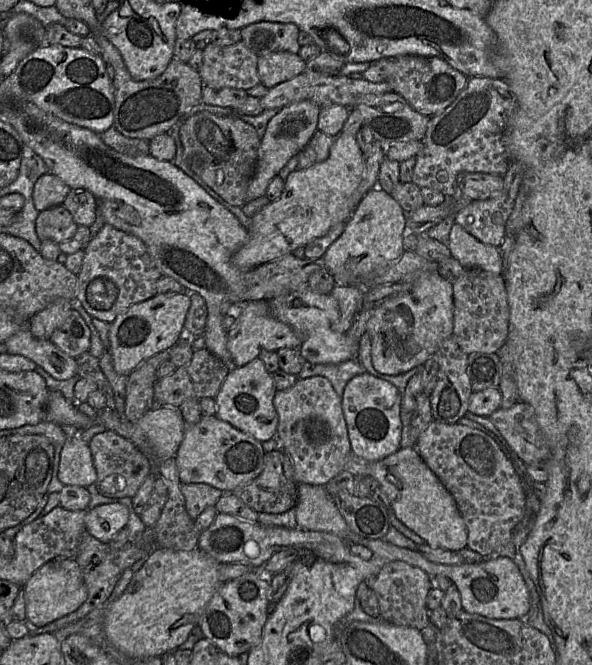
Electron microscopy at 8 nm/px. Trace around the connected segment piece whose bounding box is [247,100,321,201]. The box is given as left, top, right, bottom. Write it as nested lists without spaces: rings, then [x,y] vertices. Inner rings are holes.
[[[311,100],[294,102],[278,110],[267,124],[261,137],[255,173],[248,185],[247,200],[252,201],[265,195],[267,187],[273,178],[278,176],[287,162],[308,144],[318,130],[317,124],[320,107]]]

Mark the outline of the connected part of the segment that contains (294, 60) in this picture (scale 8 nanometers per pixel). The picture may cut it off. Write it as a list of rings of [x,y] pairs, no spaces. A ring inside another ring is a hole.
[[[272,52],[258,58],[260,83],[268,89],[294,78],[306,68],[307,62],[291,52]]]

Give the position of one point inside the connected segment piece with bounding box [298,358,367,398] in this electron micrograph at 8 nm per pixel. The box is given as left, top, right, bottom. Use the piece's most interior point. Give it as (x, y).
(339, 375)

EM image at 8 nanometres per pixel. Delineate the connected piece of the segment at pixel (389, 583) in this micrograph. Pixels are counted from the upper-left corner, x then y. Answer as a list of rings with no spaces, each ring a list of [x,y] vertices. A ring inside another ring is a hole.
[[[403,561],[386,562],[373,586],[380,617],[394,625],[423,630],[430,623],[427,596],[433,588],[433,579],[423,570]]]

